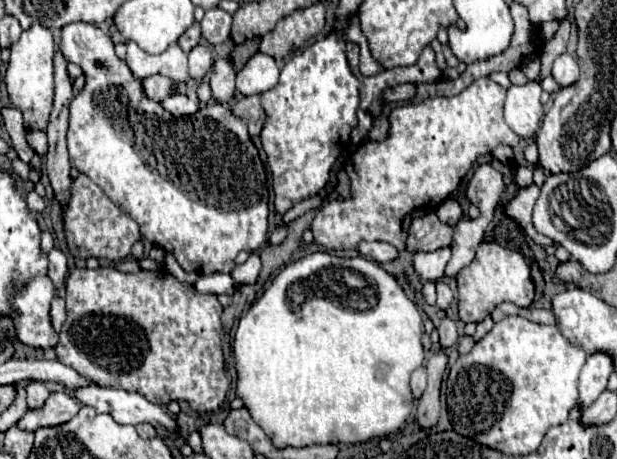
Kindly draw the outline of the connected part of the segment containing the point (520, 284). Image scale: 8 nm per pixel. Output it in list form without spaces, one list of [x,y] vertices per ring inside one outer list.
[[[499,242],[479,244],[475,260],[457,274],[457,284],[459,284],[459,318],[465,324],[481,322],[493,312],[497,304],[505,300],[525,308],[535,298],[535,284],[531,280],[531,272],[525,258],[515,250],[501,246]]]

